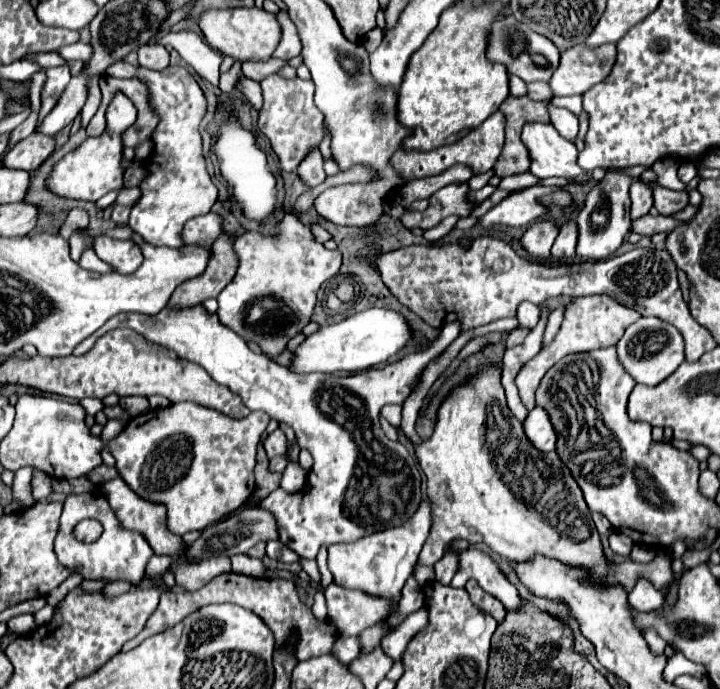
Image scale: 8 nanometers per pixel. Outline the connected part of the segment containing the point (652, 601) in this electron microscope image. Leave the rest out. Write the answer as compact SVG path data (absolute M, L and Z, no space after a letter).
M639 579L628 594L628 602L640 612L649 612L659 608L664 601L663 595L646 579Z

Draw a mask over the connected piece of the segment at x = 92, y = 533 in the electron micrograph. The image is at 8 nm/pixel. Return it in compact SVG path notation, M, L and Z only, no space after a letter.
M83 520L75 526L73 530L73 536L79 540L79 542L93 542L95 538L101 536L101 524L97 520Z

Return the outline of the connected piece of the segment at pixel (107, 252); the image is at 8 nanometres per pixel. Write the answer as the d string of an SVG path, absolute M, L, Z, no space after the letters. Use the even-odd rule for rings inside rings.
M99 234L93 240L93 248L101 260L113 264L113 268L121 274L135 272L143 262L141 248L133 240L115 240Z

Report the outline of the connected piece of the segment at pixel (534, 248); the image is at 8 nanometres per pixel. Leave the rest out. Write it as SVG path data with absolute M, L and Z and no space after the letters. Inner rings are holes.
M537 222L533 224L521 238L523 248L527 250L527 254L537 260L537 262L545 262L551 258L551 246L553 240L557 236L557 226L553 222Z

